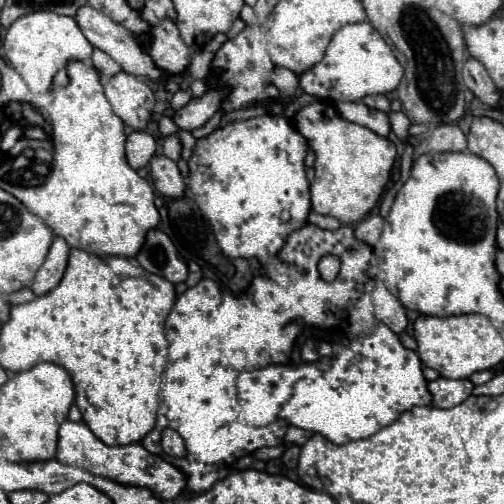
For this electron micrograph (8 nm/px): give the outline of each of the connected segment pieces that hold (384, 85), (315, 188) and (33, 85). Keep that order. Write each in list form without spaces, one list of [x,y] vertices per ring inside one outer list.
[[[369,22],[347,24],[335,32],[319,64],[305,70],[299,86],[305,94],[331,100],[361,100],[369,94],[393,92],[403,78],[403,66],[393,56],[391,46],[373,30]]]
[[[317,100],[291,118],[293,128],[315,152],[315,182],[311,184],[311,210],[333,216],[343,224],[359,222],[375,208],[390,181],[397,160],[395,144],[373,130],[339,116],[333,104]]]
[[[41,10],[17,18],[3,38],[3,52],[11,66],[23,76],[31,92],[51,90],[51,80],[57,70],[65,68],[69,60],[89,60],[93,46],[79,30],[71,16],[61,16],[51,10]]]

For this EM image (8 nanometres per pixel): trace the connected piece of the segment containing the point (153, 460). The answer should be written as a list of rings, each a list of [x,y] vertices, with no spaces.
[[[65,420],[61,424],[57,460],[63,464],[69,464],[69,466],[83,468],[91,474],[109,478],[109,480],[119,482],[119,484],[145,486],[145,488],[153,490],[155,496],[159,496],[161,500],[175,500],[183,492],[183,488],[187,486],[185,474],[179,468],[175,468],[173,464],[165,462],[159,456],[153,456],[139,442],[127,444],[127,446],[107,446],[83,422]]]

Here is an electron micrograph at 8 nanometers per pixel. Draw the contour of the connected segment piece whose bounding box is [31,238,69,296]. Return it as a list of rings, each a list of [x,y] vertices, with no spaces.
[[[55,238],[43,266],[39,268],[39,272],[33,280],[31,290],[35,296],[43,296],[43,294],[51,292],[61,282],[61,276],[65,274],[65,268],[67,268],[67,258],[69,258],[67,242],[61,238]]]

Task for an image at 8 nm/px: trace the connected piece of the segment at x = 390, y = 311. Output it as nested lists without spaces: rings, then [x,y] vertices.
[[[383,284],[375,286],[375,290],[371,292],[371,300],[375,304],[377,318],[385,326],[389,326],[397,336],[403,334],[407,328],[407,314],[405,314],[405,308],[401,306],[401,302]]]

